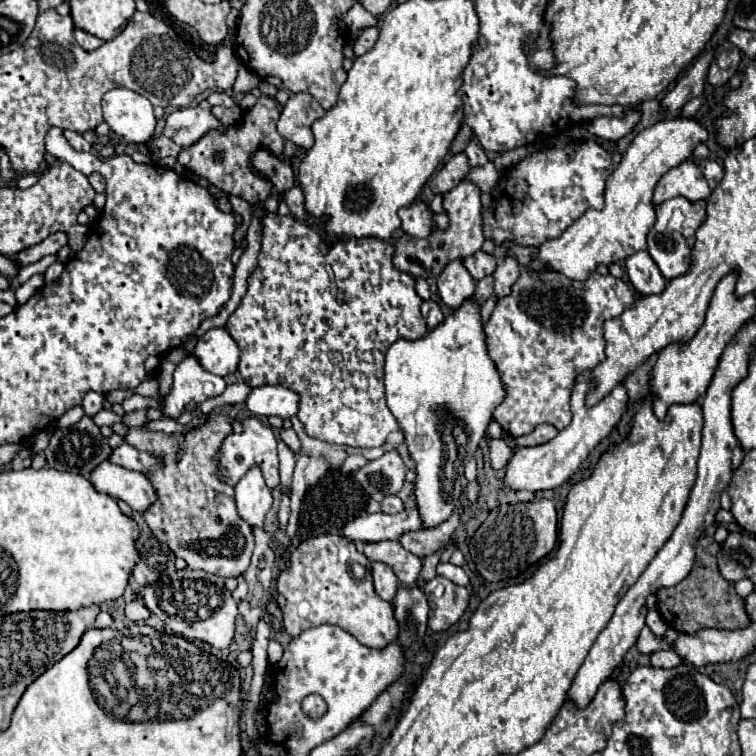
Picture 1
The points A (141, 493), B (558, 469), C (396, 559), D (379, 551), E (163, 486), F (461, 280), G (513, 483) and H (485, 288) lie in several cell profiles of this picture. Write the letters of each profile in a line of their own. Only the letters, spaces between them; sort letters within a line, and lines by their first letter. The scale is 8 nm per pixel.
A
B G
C D
E
F
H

